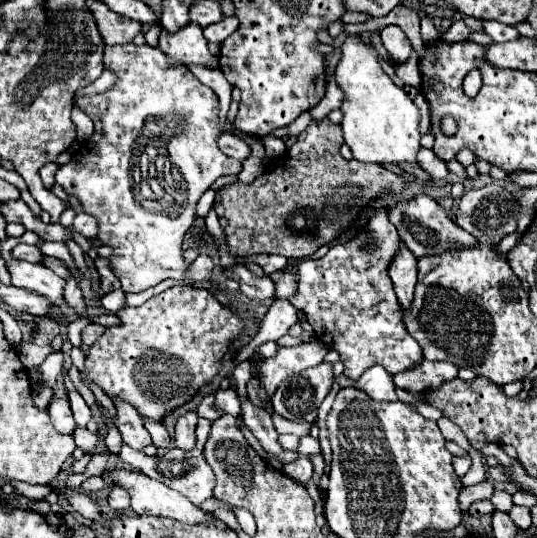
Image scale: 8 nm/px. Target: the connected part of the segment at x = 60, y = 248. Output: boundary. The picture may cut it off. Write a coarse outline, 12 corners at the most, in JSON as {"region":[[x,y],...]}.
{"region":[[41,241],[39,249],[47,257],[63,259],[79,281],[73,257],[65,243]]}

